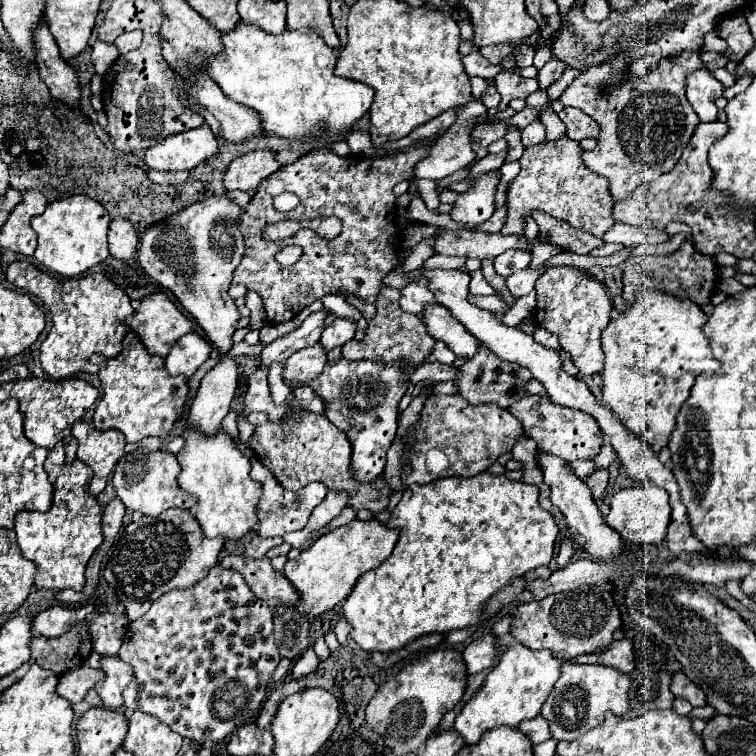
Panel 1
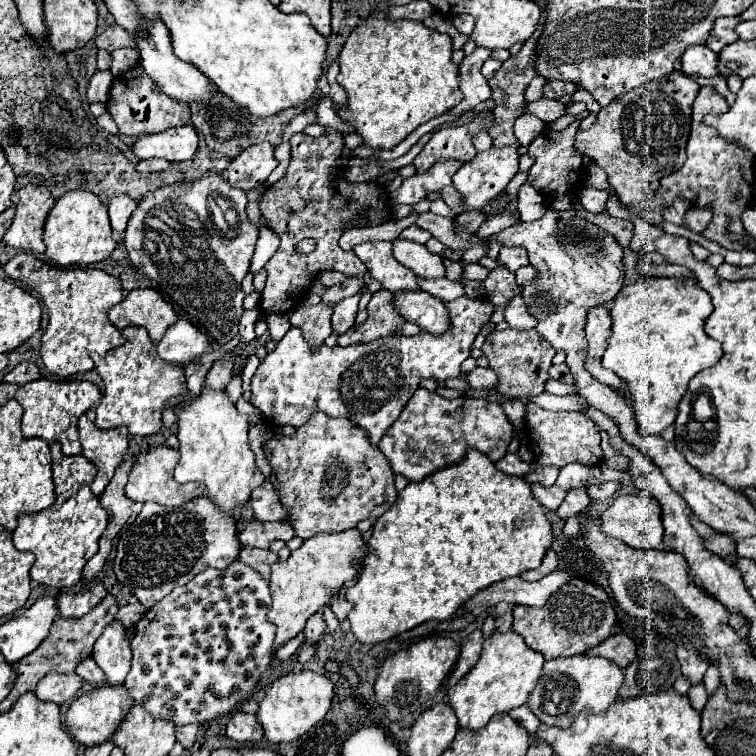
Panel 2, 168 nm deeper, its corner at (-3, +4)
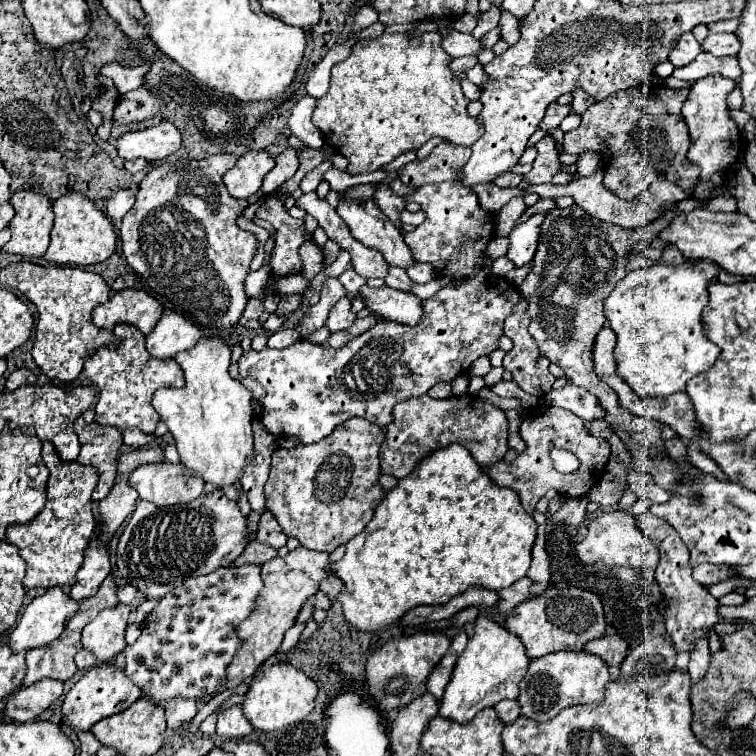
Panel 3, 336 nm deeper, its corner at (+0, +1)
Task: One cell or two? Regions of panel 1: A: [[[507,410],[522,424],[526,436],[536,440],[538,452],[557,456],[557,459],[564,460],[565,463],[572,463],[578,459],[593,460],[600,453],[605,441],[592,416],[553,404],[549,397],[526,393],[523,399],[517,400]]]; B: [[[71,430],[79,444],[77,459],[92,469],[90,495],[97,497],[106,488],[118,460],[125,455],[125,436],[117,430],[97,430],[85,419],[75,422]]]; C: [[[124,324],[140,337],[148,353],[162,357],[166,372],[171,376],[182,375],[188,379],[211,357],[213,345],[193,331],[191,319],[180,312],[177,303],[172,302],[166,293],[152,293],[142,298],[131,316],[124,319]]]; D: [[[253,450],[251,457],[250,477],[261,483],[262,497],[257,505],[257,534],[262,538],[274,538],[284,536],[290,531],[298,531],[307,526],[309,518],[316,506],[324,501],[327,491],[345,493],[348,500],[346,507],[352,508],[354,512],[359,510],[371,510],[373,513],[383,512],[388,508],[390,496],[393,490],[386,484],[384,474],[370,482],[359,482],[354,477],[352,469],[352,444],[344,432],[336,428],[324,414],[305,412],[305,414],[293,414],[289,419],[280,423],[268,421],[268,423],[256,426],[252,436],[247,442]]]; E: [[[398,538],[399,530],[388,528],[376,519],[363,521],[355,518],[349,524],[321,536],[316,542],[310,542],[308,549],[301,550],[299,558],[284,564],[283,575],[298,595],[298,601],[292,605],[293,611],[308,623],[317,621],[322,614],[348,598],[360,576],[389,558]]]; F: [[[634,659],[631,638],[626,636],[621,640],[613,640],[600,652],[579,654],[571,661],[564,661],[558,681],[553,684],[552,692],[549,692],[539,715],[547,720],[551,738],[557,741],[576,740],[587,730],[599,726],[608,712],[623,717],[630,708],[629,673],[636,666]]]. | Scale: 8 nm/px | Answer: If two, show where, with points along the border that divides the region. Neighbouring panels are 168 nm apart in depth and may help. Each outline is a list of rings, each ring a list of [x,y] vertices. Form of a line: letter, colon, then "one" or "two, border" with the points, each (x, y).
A: one
B: one
C: two, border (192, 331), (180, 335), (162, 358)
D: two, border (253, 456), (288, 490), (298, 490), (310, 481), (319, 481), (327, 490)
E: one
F: two, border (570, 661), (608, 665), (628, 674)

